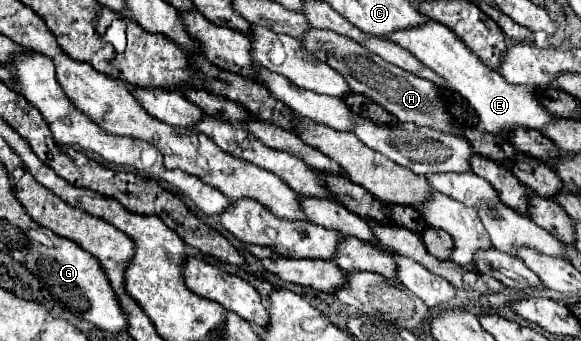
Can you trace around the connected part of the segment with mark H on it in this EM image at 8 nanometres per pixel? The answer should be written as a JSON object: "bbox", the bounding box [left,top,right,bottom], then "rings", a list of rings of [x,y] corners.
{"bbox":[301,28,459,136],"rings":[[[319,28],[305,30],[305,34],[301,38],[301,46],[309,54],[313,54],[317,60],[321,60],[321,62],[329,64],[333,70],[341,72],[341,76],[345,76],[345,80],[353,92],[361,92],[361,94],[369,96],[373,102],[381,104],[387,112],[391,112],[397,120],[431,126],[431,128],[437,128],[441,132],[449,132],[455,136],[459,134],[459,130],[455,128],[451,116],[447,114],[447,110],[439,98],[439,88],[433,82],[429,82],[425,78],[417,78],[417,76],[405,72],[403,68],[395,68],[393,64],[389,64],[383,58],[379,58],[377,54],[369,52],[355,40],[341,36],[337,32],[331,32],[331,30],[319,30]]]}

